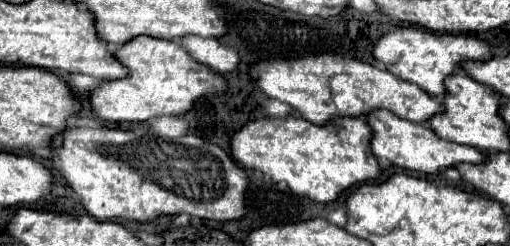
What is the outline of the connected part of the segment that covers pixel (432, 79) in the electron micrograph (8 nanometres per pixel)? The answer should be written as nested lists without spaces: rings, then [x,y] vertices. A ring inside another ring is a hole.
[[[407,26],[407,28],[393,28],[383,32],[373,46],[373,56],[379,64],[383,64],[391,74],[399,76],[401,80],[417,84],[421,90],[425,90],[429,96],[443,96],[443,78],[449,76],[455,68],[459,68],[465,60],[485,60],[491,58],[489,46],[483,40],[477,40],[475,36],[463,36],[463,34],[439,34],[431,32],[419,26]]]

